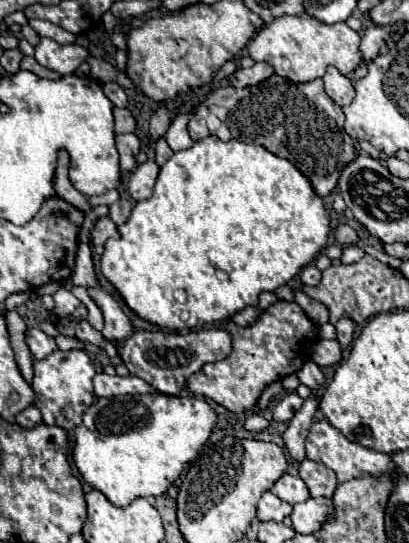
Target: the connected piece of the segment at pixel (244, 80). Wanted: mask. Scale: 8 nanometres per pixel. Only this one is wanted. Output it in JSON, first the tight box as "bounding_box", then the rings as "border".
{"bounding_box":[232,62,274,88],"border":[[[256,62],[252,68],[238,68],[232,80],[234,88],[246,88],[246,86],[256,86],[270,78],[274,74],[274,68],[268,62]]]}

